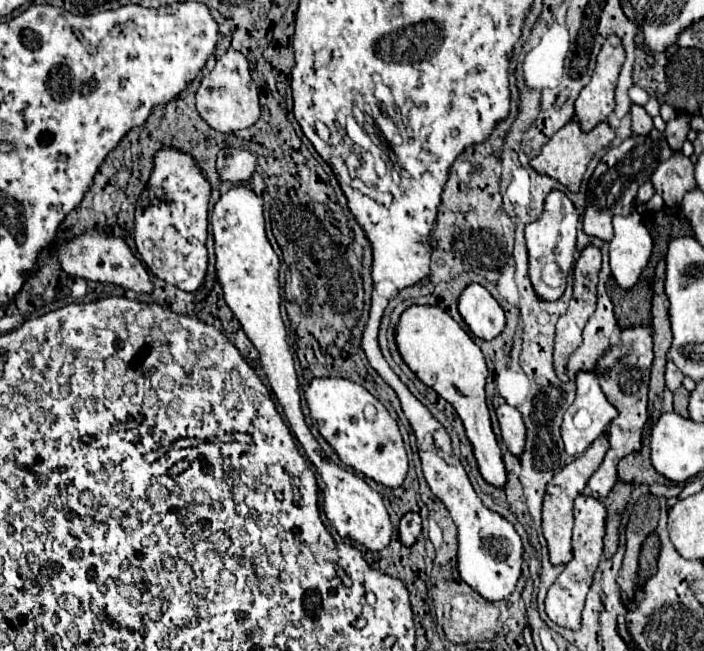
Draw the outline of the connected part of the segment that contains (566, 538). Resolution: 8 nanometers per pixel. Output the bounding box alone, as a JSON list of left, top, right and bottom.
[543,434,607,566]

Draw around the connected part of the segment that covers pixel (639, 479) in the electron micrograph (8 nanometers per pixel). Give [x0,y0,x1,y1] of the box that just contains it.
[619,442,667,484]

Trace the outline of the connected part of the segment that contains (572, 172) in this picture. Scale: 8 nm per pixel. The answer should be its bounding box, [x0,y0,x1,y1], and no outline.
[531,120,615,192]

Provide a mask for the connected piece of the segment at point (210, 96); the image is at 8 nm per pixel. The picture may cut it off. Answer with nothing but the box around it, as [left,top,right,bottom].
[195,50,261,132]

